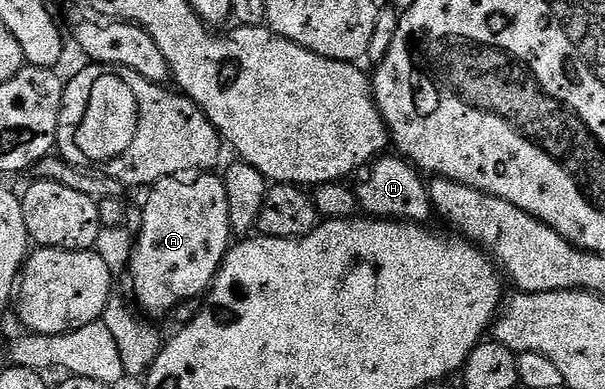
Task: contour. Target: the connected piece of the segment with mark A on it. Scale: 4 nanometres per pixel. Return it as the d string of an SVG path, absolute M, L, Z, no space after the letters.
M211 171L200 172L195 182L166 177L150 186L151 194L143 205L143 222L133 241L129 266L134 304L144 314L167 313L182 301L202 298L219 274L223 256L233 244L233 232L224 178L215 175Z

